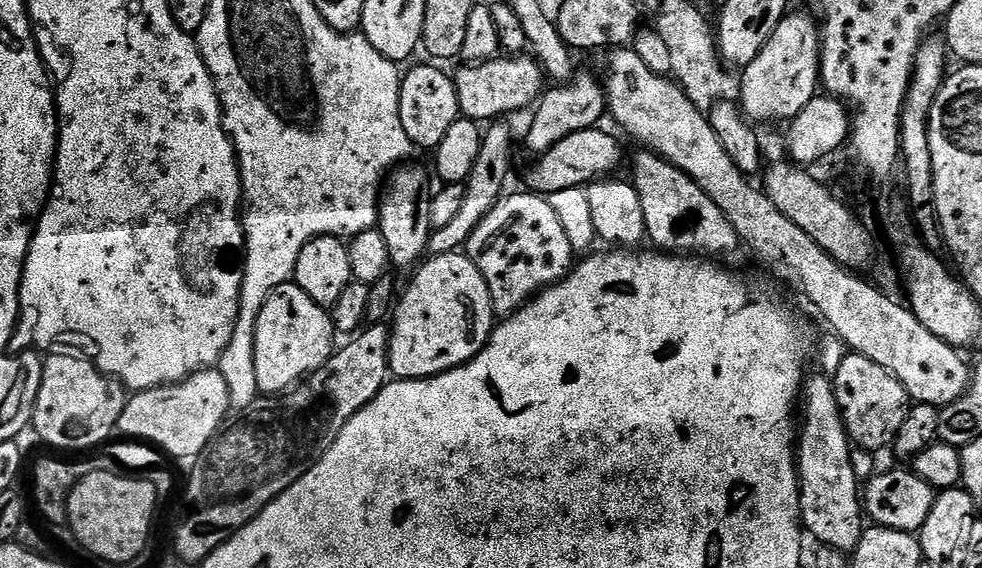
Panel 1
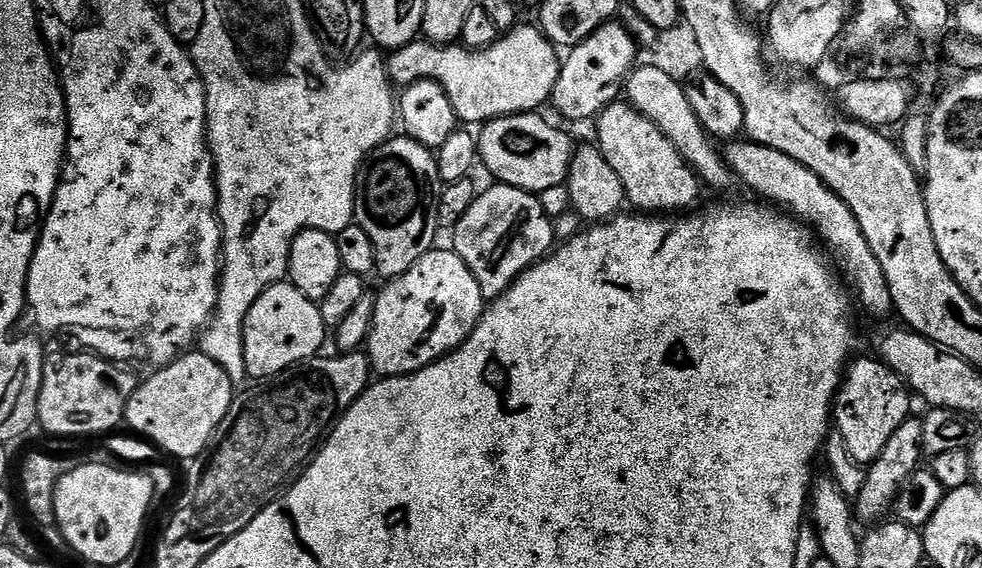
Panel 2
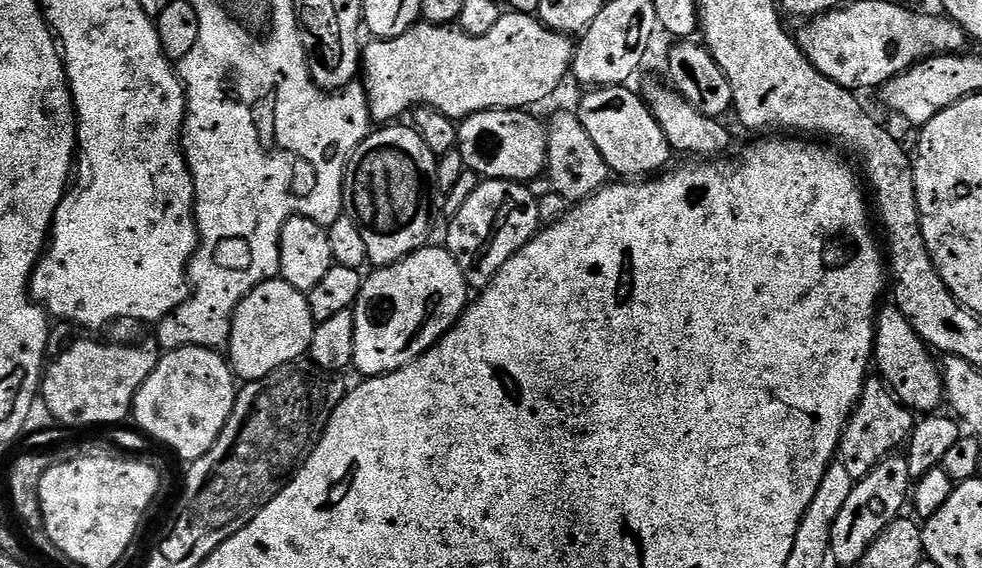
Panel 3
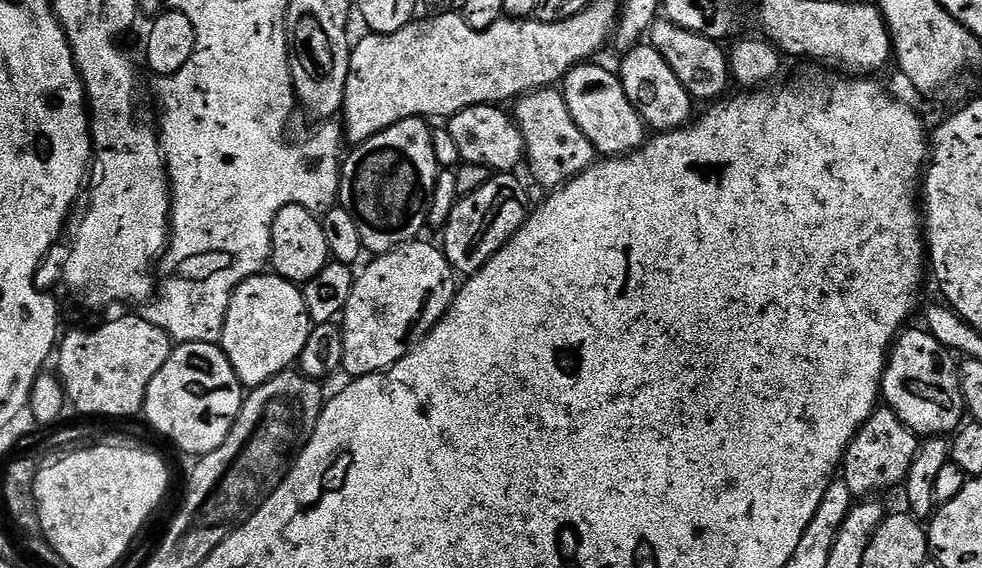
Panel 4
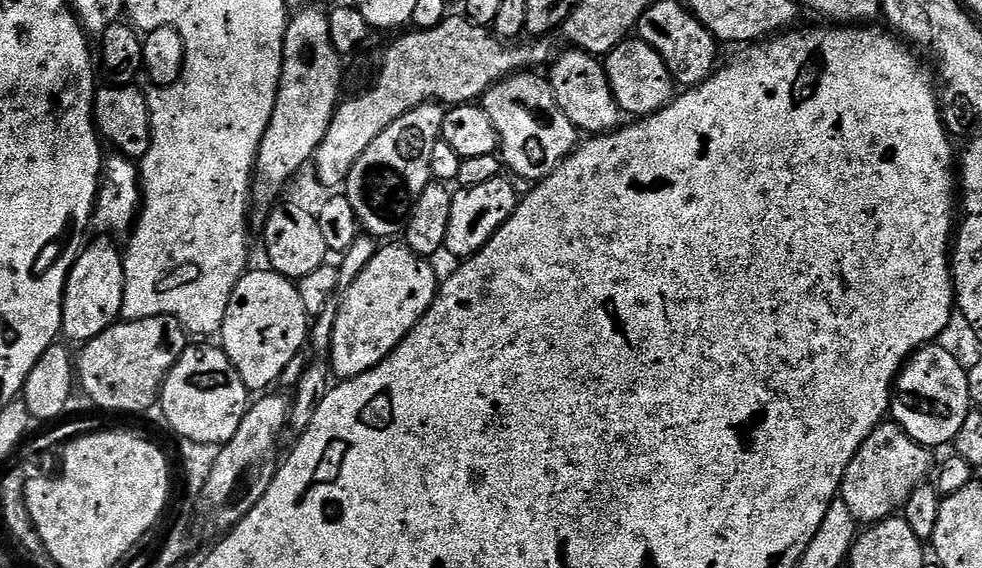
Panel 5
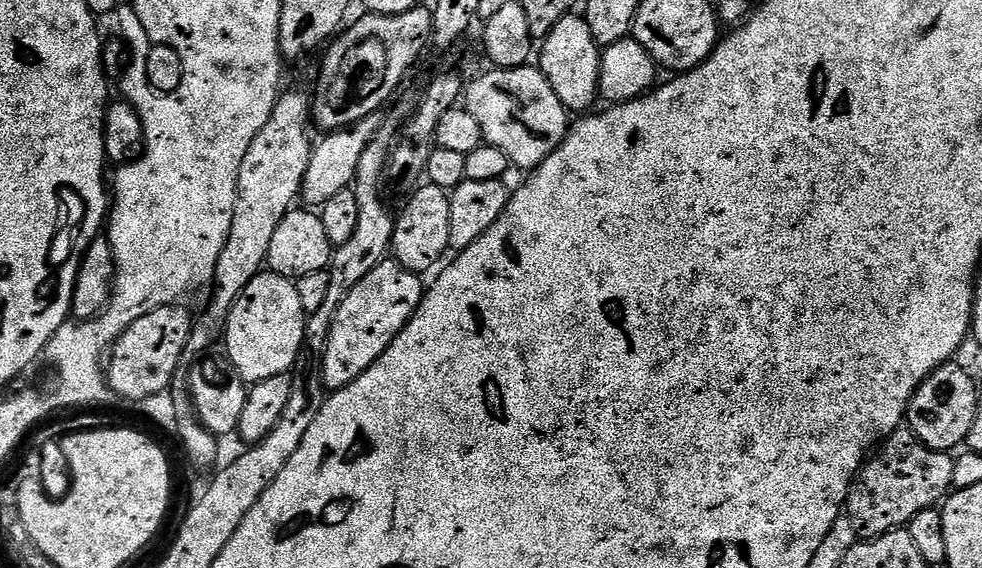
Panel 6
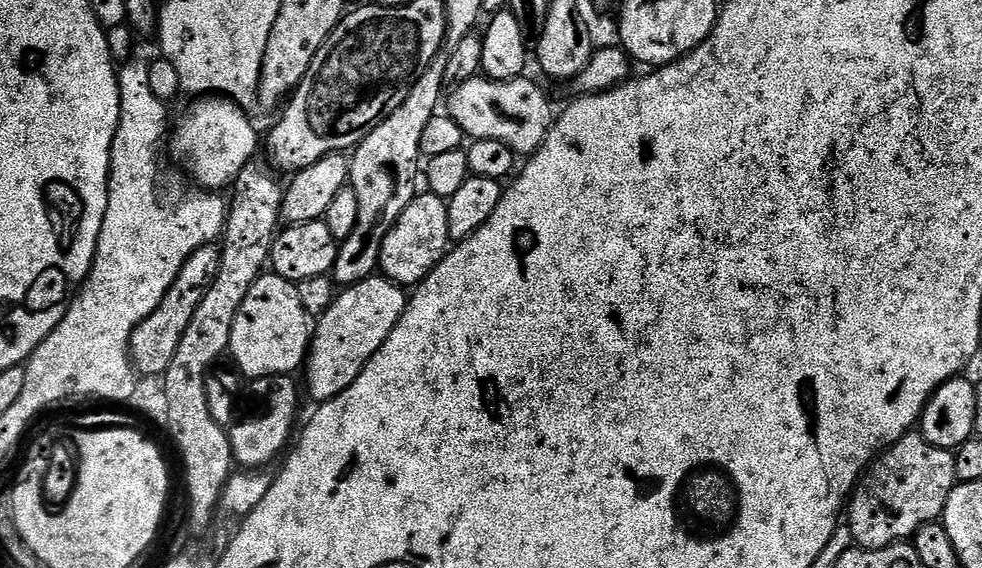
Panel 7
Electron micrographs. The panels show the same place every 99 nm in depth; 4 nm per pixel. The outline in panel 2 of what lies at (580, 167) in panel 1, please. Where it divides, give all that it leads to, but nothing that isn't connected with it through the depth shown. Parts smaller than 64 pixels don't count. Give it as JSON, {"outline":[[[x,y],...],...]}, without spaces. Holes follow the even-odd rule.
{"outline":[[[521,112],[518,116],[499,116],[490,120],[479,129],[476,136],[476,150],[479,163],[493,177],[493,181],[509,184],[518,190],[526,190],[539,194],[546,190],[554,190],[554,186],[564,184],[568,179],[570,162],[574,151],[574,143],[564,132],[559,132],[548,120],[543,120],[536,112]]]}

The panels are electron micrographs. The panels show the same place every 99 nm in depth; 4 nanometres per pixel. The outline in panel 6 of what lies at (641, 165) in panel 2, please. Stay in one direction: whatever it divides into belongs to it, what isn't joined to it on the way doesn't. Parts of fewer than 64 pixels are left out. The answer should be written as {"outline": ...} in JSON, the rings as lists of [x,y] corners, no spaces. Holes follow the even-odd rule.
{"outline":[[[580,14],[564,16],[539,45],[538,60],[540,56],[540,61],[538,61],[538,67],[540,73],[548,79],[554,94],[563,102],[569,113],[587,113],[591,109],[588,107],[595,100],[598,100],[600,54],[601,49],[598,47],[596,39],[593,38],[585,17]]]}

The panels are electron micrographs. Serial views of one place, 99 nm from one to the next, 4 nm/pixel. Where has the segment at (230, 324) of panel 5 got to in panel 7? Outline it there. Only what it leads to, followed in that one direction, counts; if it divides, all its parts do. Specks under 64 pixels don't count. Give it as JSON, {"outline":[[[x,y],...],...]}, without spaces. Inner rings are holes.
{"outline":[[[262,274],[250,286],[250,294],[246,294],[246,302],[242,302],[234,318],[234,326],[228,343],[230,356],[236,359],[237,366],[248,375],[248,378],[286,376],[295,373],[295,368],[305,363],[309,343],[310,317],[308,311],[302,306],[302,298],[298,298],[296,284],[275,274]]]}

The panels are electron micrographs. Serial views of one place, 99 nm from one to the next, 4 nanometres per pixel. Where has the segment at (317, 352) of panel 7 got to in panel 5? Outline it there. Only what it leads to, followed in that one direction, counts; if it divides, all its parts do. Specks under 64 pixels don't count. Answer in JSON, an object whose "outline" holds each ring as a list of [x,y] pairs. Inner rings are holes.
{"outline":[[[407,243],[385,244],[385,248],[377,247],[374,258],[366,262],[366,270],[342,292],[330,353],[333,373],[340,380],[353,380],[358,374],[377,368],[408,337],[436,300],[438,279],[432,269],[433,261],[419,256]]]}

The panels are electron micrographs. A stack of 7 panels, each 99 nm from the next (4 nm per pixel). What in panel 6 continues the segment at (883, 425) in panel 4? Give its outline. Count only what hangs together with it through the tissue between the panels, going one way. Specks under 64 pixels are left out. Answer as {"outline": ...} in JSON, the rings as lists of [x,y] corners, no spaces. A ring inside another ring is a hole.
{"outline":[[[907,427],[884,437],[875,452],[853,479],[846,501],[846,519],[864,540],[905,527],[922,510],[936,508],[952,488],[953,457],[928,448]]]}

